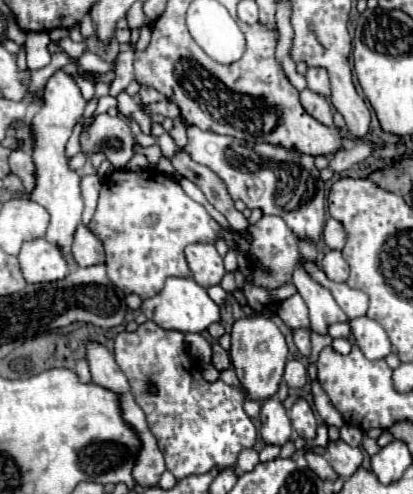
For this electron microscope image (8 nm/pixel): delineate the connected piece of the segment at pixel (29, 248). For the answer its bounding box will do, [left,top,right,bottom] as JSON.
[18,237,70,283]

